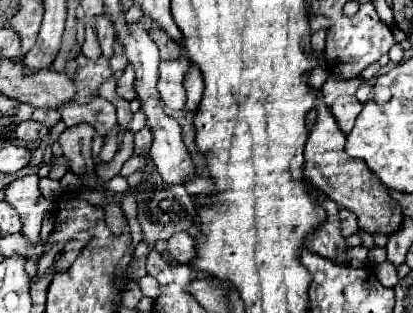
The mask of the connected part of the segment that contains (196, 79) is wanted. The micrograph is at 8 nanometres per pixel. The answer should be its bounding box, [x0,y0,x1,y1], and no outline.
[185,64,203,112]

